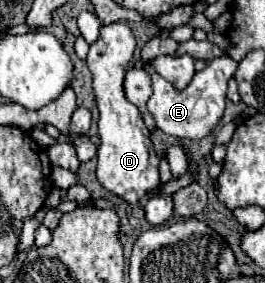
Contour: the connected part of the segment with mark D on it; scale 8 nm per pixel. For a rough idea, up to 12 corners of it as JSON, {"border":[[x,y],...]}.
{"border":[[125,23],[103,25],[87,65],[99,107],[97,181],[135,205],[159,157],[123,77]]}

